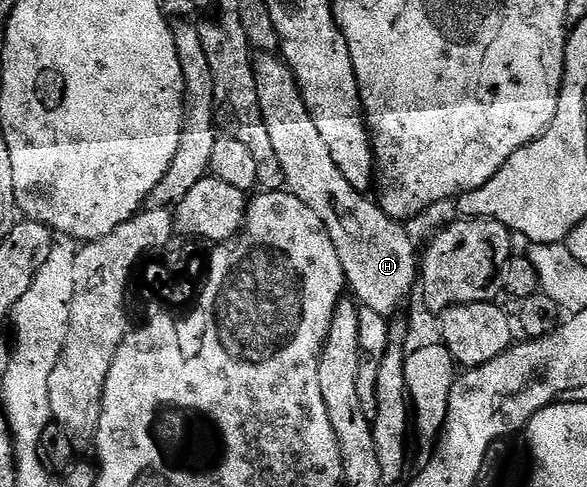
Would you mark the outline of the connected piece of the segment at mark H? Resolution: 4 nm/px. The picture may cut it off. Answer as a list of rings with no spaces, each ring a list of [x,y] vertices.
[[[261,53],[252,66],[258,83],[258,107],[262,107],[266,132],[282,163],[287,192],[302,199],[302,203],[322,219],[330,239],[334,239],[338,259],[342,259],[342,271],[351,296],[363,308],[391,318],[392,312],[418,285],[418,249],[416,253],[411,235],[401,222],[387,217],[371,196],[354,191],[354,187],[342,179],[342,171],[338,171],[330,150],[322,143],[322,135],[318,135],[318,127],[314,127],[314,119],[310,119],[296,74],[283,56]]]

